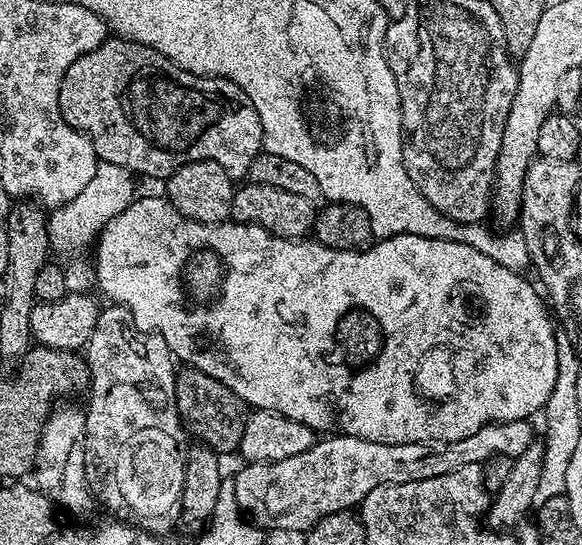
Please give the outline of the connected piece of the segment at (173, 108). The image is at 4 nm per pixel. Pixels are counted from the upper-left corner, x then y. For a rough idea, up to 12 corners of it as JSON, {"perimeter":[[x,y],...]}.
{"perimeter":[[109,37],[58,108],[100,162],[233,180],[262,120],[225,78]]}

